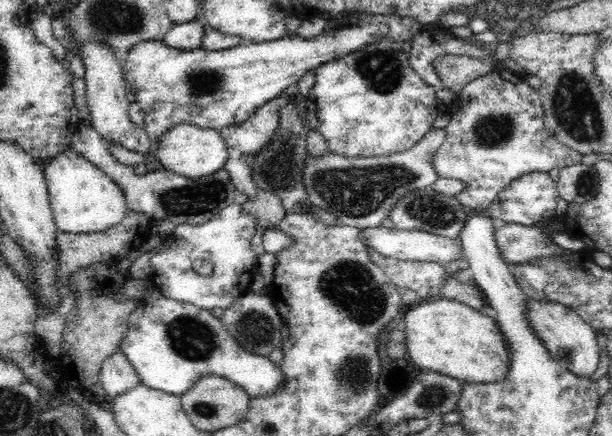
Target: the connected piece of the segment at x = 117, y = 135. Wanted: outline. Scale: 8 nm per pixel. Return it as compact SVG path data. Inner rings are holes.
M86 41L78 47L78 54L86 66L84 79L86 84L87 107L89 109L91 126L102 135L102 140L110 144L120 144L124 149L143 153L145 156L152 151L152 141L145 129L138 127L128 116L130 101L126 96L126 86L123 67L116 59L114 52L101 43Z

